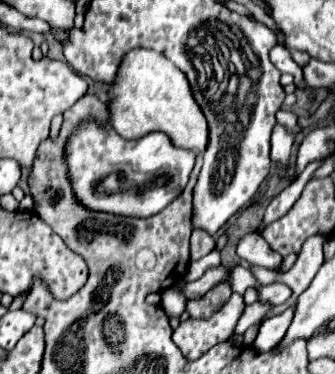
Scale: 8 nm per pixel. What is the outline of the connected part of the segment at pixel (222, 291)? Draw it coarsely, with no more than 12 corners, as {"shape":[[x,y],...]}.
{"shape":[[219,282],[203,298],[187,300],[191,318],[209,318],[229,300]]}

